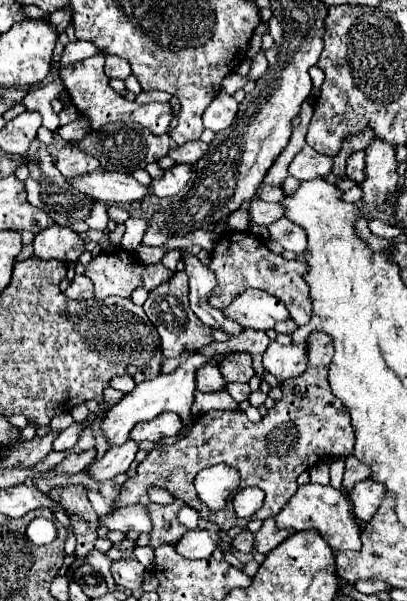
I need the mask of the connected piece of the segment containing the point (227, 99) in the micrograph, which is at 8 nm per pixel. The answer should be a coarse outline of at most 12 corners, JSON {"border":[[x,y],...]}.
{"border":[[220,92],[204,112],[204,126],[220,132],[234,122],[238,102]]}

